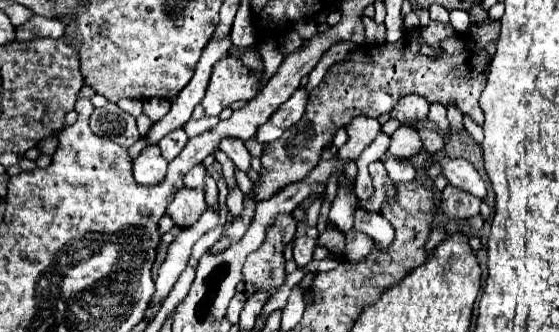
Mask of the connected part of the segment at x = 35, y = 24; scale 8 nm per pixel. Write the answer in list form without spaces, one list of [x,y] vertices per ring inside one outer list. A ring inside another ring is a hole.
[[[31,17],[31,21],[27,21],[25,25],[21,25],[21,29],[17,29],[17,41],[29,41],[35,37],[51,37],[51,39],[61,39],[65,35],[65,25],[53,19],[45,19],[45,17]]]

